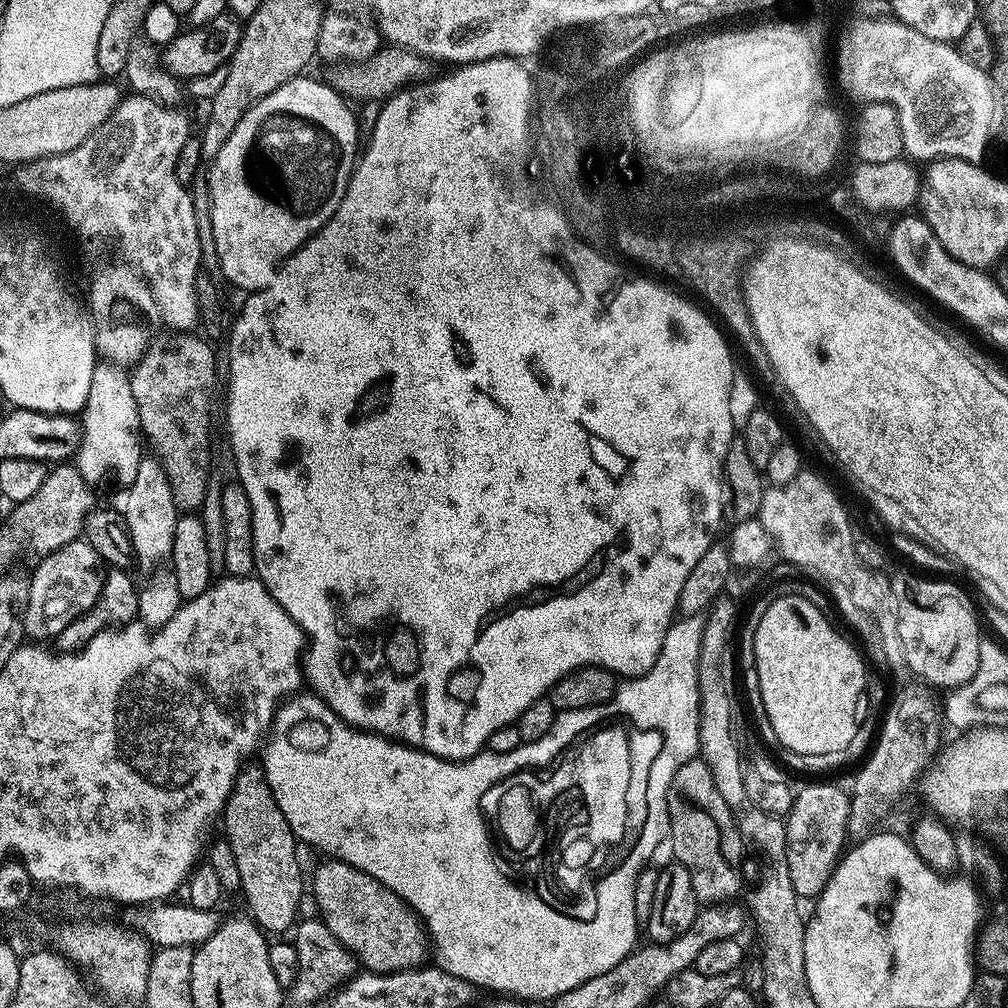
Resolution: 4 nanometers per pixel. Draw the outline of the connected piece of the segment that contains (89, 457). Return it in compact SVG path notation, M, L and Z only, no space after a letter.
M97 361L93 377L90 378L87 402L80 416L80 445L74 463L88 483L97 483L96 480L104 477L106 472L116 472L117 478L122 482L121 485L127 486L136 478L137 468L142 459L140 452L142 434L139 430L137 403L134 402L134 396L128 396L128 408L112 408L112 404L104 404L104 400L112 400L112 396L108 396L108 392L104 392L104 388L96 384L96 376L100 376L100 372L104 372L104 376L123 376L127 371L112 361Z

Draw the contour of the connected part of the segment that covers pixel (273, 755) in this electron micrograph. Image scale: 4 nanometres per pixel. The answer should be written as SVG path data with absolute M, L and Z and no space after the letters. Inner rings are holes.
M681 615L666 634L666 642L662 642L658 662L654 662L654 666L646 675L625 679L617 687L616 693L605 704L590 706L586 710L557 712L550 730L543 734L542 738L538 738L537 741L520 743L514 750L510 750L510 754L494 754L485 750L478 753L477 756L470 757L469 760L443 760L429 752L422 752L419 748L409 748L407 744L393 742L387 736L378 736L375 732L365 732L353 728L315 694L307 694L308 696L302 694L293 697L289 702L281 703L276 709L270 735L267 737L266 747L263 749L263 752L265 751L264 761L262 761L264 777L274 794L274 802L278 802L278 810L282 810L282 818L286 818L290 830L296 835L297 841L301 845L309 844L310 847L325 852L323 854L325 857L341 860L366 874L370 874L382 887L390 890L399 900L403 900L408 905L409 909L418 917L420 924L426 929L426 936L430 941L430 952L431 955L432 952L436 955L434 964L438 968L456 978L464 979L466 982L475 985L477 989L489 988L492 994L499 994L504 998L515 998L525 1002L531 1002L531 1000L551 1002L556 997L566 994L566 990L574 990L574 986L582 986L582 982L586 982L590 978L598 978L598 974L606 974L606 970L614 970L614 966L618 966L618 962L625 960L637 947L636 931L638 931L638 925L634 914L634 882L640 871L652 860L651 856L655 854L656 847L663 840L665 843L669 839L668 791L670 790L670 782L674 778L674 774L678 774L678 769L681 766L686 766L686 762L697 759L700 750L698 662L705 623L706 620L703 615ZM638 726L662 726L664 734L668 736L666 744L664 744L664 752L656 760L654 768L630 768L630 746L628 746L628 738L624 738L624 730L638 728ZM491 792L496 796L512 795L512 800L502 801L500 808L490 812L480 804ZM630 800L644 800L646 806L644 836L641 837L638 846L636 846L636 860L634 860L634 856L632 856L632 860L628 858L626 864L622 866L622 870L608 876L602 884L598 882L592 896L586 902L582 902L582 900L562 902L562 900L550 896L544 890L544 876L548 872L554 872L554 874L558 874L562 870L582 872L582 868L586 868L584 864L580 864L580 868L576 868L576 860L572 860L572 856L576 856L576 852L572 852L572 844L564 844L564 848L548 848L548 856L544 856L544 868L536 868L536 876L528 876L528 884L500 884L500 877L496 874L488 876L488 892L480 892L480 884L476 884L476 880L480 880L480 876L476 876L476 856L491 856L493 854L468 854L468 836L472 836L474 832L478 834L478 820L491 820L494 834L502 834L503 832L560 832L560 840L568 840L568 836L564 836L564 832L622 832L622 828L626 828L626 812L624 810L630 810L630 806L632 806Z

